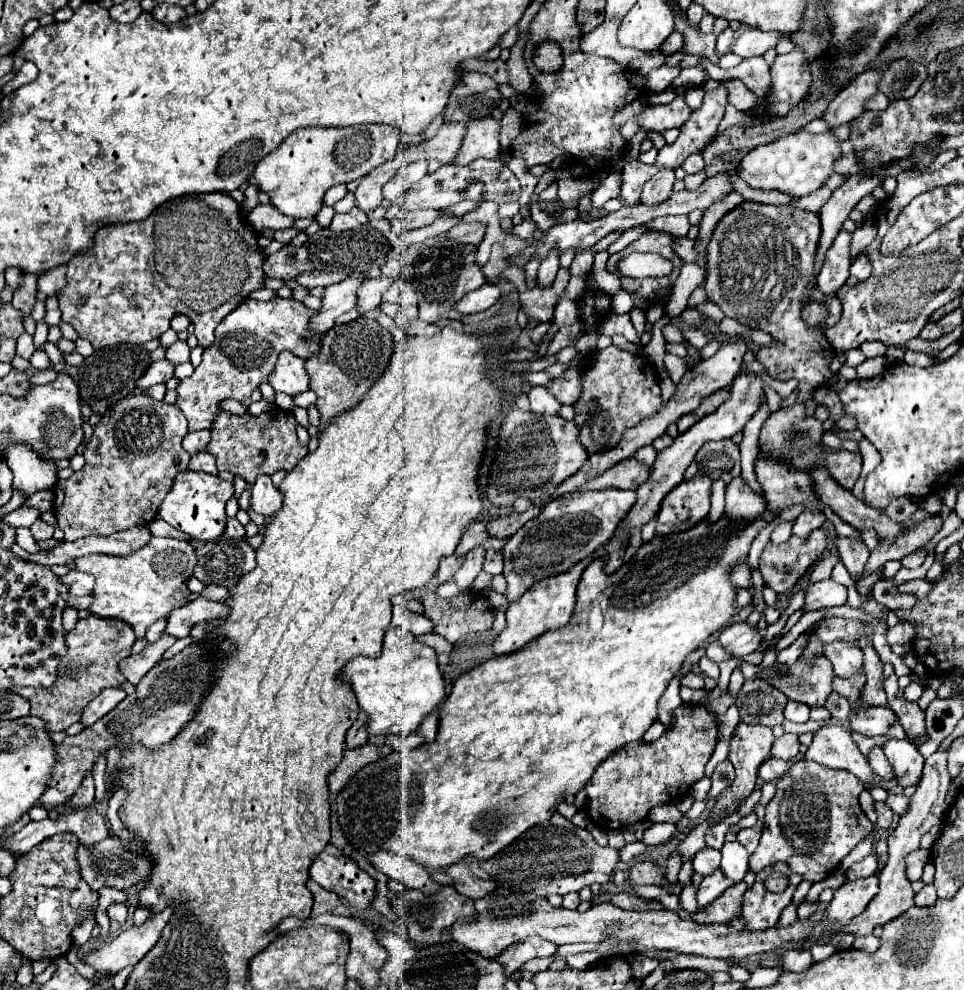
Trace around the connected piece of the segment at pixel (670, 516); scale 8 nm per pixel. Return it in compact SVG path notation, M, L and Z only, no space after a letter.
M696 475L674 487L656 515L656 535L688 531L700 523L710 511L710 487L712 479L706 475Z

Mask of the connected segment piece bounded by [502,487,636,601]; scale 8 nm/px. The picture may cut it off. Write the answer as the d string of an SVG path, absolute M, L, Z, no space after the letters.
M600 489L600 491L574 491L564 497L552 499L544 511L528 521L516 535L510 537L504 551L504 577L508 581L506 599L516 601L528 587L546 579L548 575L556 575L576 565L598 547L606 545L618 523L624 519L632 503L636 501L636 493L630 489Z

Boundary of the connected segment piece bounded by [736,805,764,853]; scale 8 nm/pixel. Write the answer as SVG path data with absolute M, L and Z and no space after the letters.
M762 805L756 807L756 815L758 815L756 825L750 827L750 829L742 829L742 831L738 833L738 837L736 837L736 839L748 849L748 853L752 853L752 851L758 847L758 839L760 839L760 835L762 835L762 827L764 827L764 807L762 807Z

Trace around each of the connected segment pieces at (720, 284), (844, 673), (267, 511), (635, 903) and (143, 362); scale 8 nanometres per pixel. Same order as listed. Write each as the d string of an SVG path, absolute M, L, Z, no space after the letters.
M746 201L734 211L730 211L714 229L712 239L708 243L708 277L704 283L706 295L712 303L716 303L726 317L736 319L742 325L748 325L752 329L762 329L772 335L774 343L770 347L760 347L756 353L756 359L762 363L762 367L768 371L772 379L798 379L798 403L806 403L812 399L812 393L820 389L822 385L828 387L830 379L836 375L830 371L830 363L834 357L832 345L824 337L820 329L808 327L800 315L798 309L804 301L818 299L828 305L828 319L826 327L832 327L840 321L842 303L836 295L826 297L816 287L808 289L812 277L814 277L814 263L816 263L816 249L820 239L820 217L816 213L808 213L802 209L794 209L790 205L762 205L754 201Z
M844 641L828 643L824 647L824 655L832 661L834 673L840 677L848 677L862 669L862 649L852 643L844 643Z
M266 475L258 477L250 491L252 491L252 507L256 513L260 513L264 517L272 517L282 507L282 495L272 485L270 477L266 477Z
M630 893L612 895L612 903L620 909L626 909L626 911L660 911L660 909L664 909L664 905L658 901L644 901L644 899L630 895Z
M118 343L106 349L94 351L84 363L78 367L78 387L80 387L80 399L82 403L92 407L94 415L104 415L110 405L114 405L118 399L126 397L136 389L136 381L144 375L144 371L150 365L150 353L146 357L146 349L142 345L130 345L130 343Z

